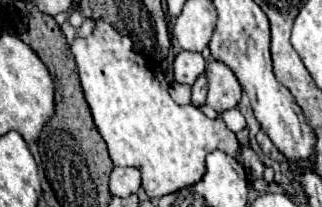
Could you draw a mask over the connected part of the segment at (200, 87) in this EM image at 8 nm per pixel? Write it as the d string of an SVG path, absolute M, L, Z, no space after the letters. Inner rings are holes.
M203 72L193 84L193 104L195 106L205 104L205 96L207 96L207 74Z

